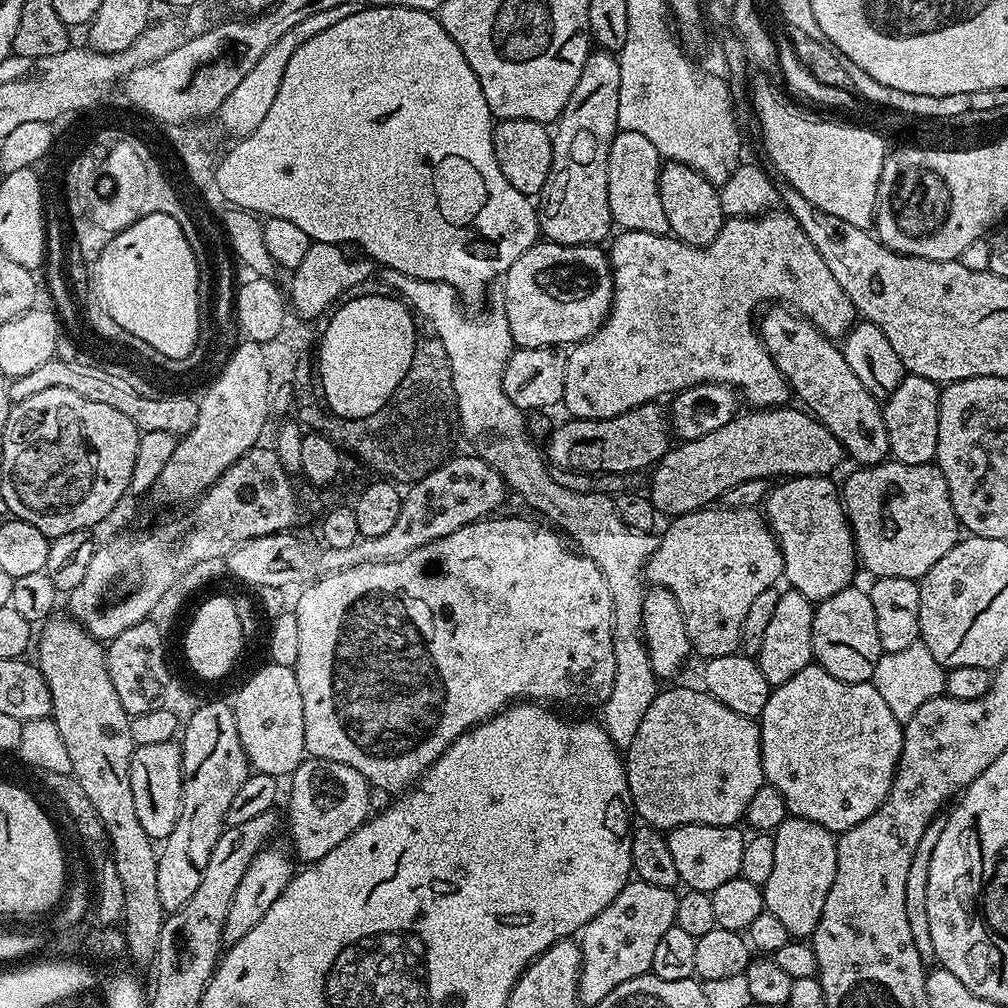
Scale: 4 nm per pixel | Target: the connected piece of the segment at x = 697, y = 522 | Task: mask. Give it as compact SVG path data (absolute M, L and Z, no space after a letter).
M709 506L677 516L669 524L672 525L664 533L659 533L656 549L644 565L643 575L646 580L648 575L649 585L665 588L678 602L693 653L697 652L700 658L731 656L741 645L744 619L754 598L769 591L771 584L783 577L784 559L776 537L756 508Z

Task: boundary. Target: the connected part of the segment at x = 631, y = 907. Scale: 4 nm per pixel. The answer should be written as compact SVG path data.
M633 879L602 914L580 929L580 978L576 990L581 1005L594 1006L622 982L651 973L658 938L676 923L676 898L673 889Z

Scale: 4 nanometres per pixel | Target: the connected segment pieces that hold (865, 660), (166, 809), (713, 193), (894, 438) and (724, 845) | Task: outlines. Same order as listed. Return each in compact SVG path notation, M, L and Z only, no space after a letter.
M849 586L838 594L819 601L812 614L812 654L815 663L834 678L851 684L866 684L871 681L874 666L881 658L880 643L878 642L878 624L874 622L874 608L867 591L862 587Z
M175 739L154 742L154 746L139 746L130 762L130 790L134 790L134 810L142 830L154 842L163 842L174 830L180 813L180 799L184 789L184 771L180 745Z
M668 162L659 169L656 197L660 200L662 214L666 214L669 233L683 244L693 244L695 248L704 247L715 238L725 222L717 185L685 164Z
M911 374L904 380L894 394L890 394L882 404L886 434L888 435L888 450L891 459L898 464L930 464L936 458L938 444L938 388L926 378L918 378Z
M687 824L671 829L667 833L666 839L670 848L670 855L674 858L674 867L678 869L680 884L685 889L693 892L711 893L718 890L718 886L723 886L730 882L735 876L740 875L742 866L742 850L744 849L745 833L740 833L739 827L733 826L706 826L705 824Z

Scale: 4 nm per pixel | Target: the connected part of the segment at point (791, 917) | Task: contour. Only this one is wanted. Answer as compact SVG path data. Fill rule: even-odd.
M789 815L771 833L774 842L774 870L762 885L764 907L786 926L789 937L808 938L822 916L822 906L836 873L837 837L827 832L818 822L810 822L801 816Z

